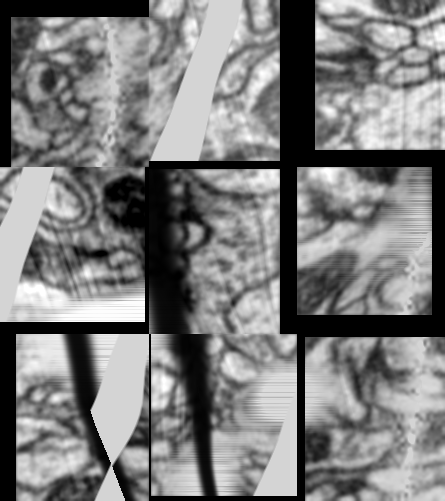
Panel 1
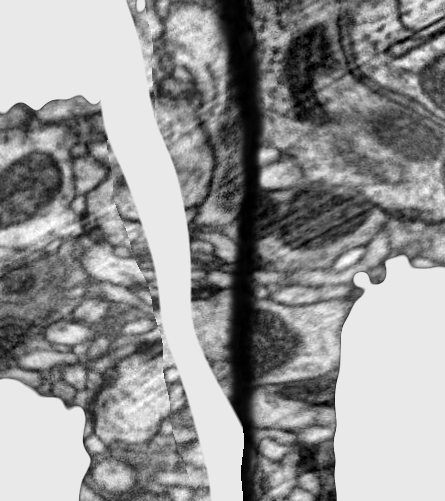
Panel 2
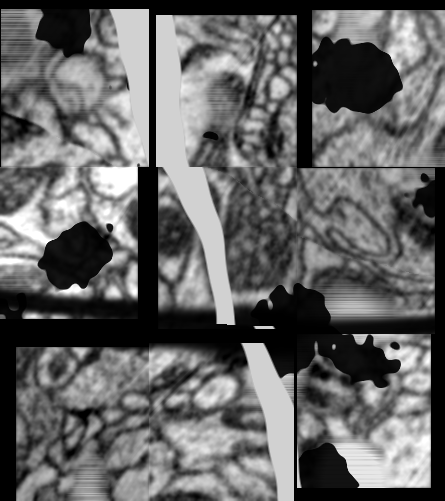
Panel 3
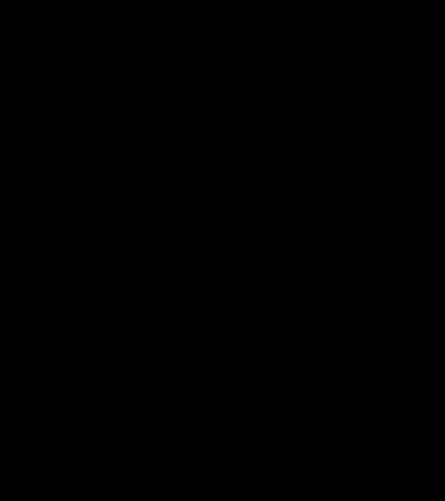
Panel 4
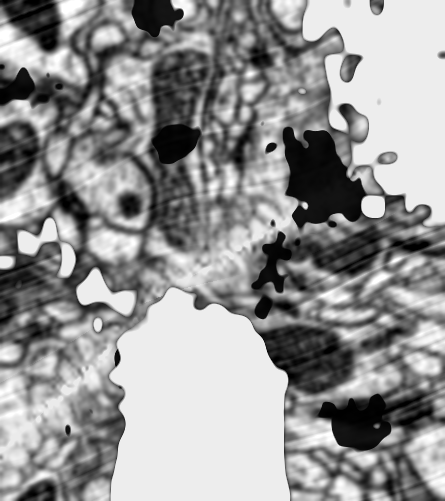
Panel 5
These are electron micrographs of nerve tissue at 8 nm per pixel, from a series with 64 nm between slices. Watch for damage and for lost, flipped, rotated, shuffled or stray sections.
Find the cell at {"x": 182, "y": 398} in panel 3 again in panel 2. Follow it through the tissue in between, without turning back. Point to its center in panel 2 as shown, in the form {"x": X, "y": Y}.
{"x": 177, "y": 398}

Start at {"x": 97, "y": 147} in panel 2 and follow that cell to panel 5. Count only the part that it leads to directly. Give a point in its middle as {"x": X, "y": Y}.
{"x": 80, "y": 122}

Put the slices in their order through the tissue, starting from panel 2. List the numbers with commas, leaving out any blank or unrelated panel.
2, 5, 1, 3

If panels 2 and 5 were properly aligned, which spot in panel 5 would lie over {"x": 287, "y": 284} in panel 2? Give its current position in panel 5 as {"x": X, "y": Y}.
{"x": 335, "y": 302}

